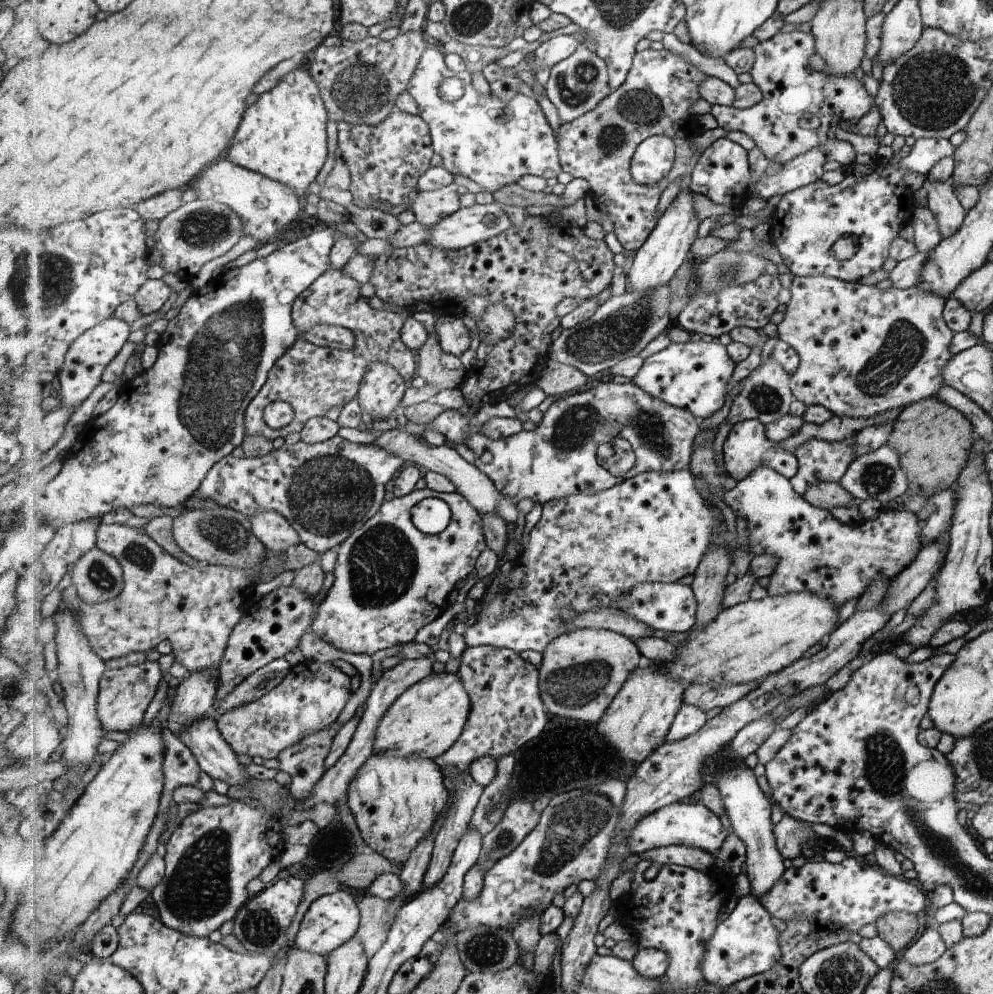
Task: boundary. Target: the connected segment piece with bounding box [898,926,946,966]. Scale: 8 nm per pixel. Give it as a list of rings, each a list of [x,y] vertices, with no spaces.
[[[928,926],[911,947],[905,948],[905,952],[898,955],[898,959],[913,966],[923,966],[937,960],[945,949],[944,942],[935,927]]]

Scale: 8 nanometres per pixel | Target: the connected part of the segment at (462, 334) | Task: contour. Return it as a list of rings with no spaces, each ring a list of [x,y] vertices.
[[[458,315],[438,317],[436,331],[441,348],[447,354],[461,356],[471,348],[471,334]]]

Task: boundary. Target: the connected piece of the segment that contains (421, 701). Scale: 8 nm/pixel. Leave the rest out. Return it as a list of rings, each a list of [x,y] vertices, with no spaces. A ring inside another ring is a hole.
[[[433,673],[406,690],[377,726],[375,754],[389,758],[426,758],[438,761],[460,739],[472,711],[468,689],[458,674]]]

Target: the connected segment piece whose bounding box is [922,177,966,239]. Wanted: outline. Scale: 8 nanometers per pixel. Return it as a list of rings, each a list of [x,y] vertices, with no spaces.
[[[925,177],[922,187],[926,192],[926,206],[937,222],[937,230],[941,238],[949,238],[957,232],[966,215],[954,194],[954,186],[950,180],[935,182]]]

